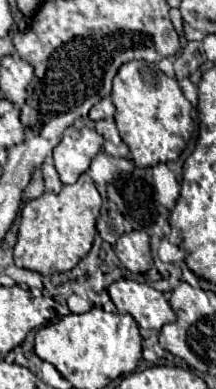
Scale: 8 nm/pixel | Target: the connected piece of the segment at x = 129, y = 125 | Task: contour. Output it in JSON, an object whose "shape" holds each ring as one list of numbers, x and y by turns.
{"shape":[[145,60,125,62,113,78,111,98,117,108,117,130,123,142,129,146,131,160,137,166,145,168,179,158,193,134,193,120,191,104,183,96,175,78,165,76,157,64,149,64]]}

